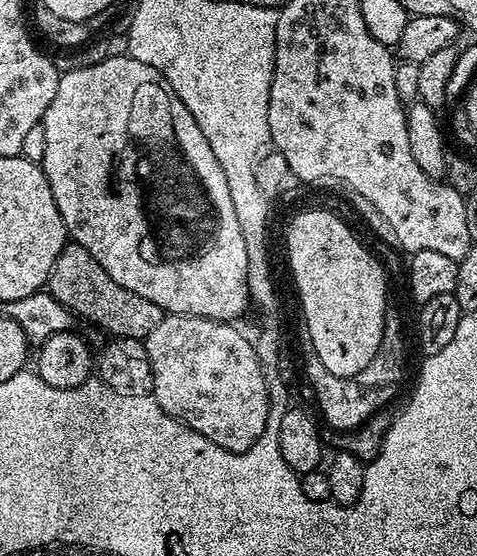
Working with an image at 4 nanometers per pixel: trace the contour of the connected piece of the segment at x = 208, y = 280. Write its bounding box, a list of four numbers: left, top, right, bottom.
[41,54,251,323]

